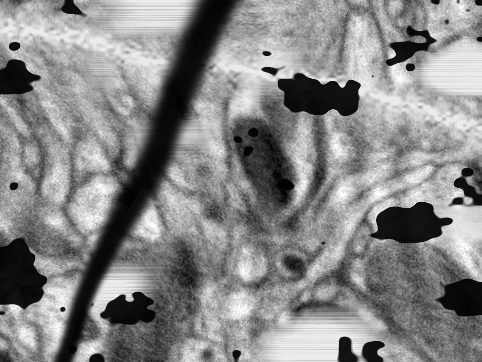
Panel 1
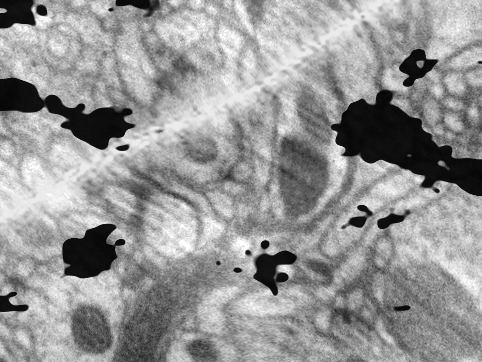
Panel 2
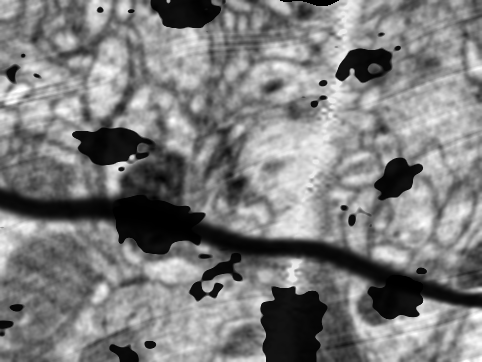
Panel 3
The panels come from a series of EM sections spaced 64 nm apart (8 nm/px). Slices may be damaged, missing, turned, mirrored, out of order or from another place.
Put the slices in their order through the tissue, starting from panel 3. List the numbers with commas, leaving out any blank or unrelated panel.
3, 2, 1

